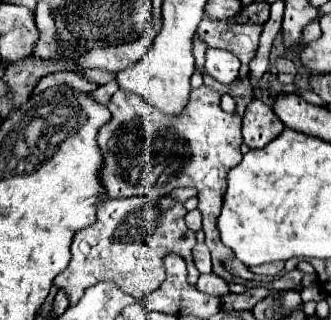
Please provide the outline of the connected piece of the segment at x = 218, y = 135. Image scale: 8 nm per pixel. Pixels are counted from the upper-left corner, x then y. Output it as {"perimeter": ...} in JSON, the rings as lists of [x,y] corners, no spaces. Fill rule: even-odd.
{"perimeter":[[[207,85],[191,91],[189,105],[181,117],[165,117],[157,113],[147,101],[143,101],[135,93],[117,91],[109,101],[109,111],[113,115],[111,123],[101,127],[97,137],[99,147],[103,151],[103,197],[133,197],[133,195],[147,195],[147,197],[165,197],[175,187],[195,187],[199,191],[199,211],[203,215],[203,231],[205,231],[205,245],[211,251],[213,259],[213,273],[231,281],[243,281],[227,273],[221,265],[221,259],[233,257],[229,247],[225,247],[219,239],[217,231],[217,217],[223,205],[223,195],[227,189],[227,171],[233,169],[241,161],[241,117],[227,115],[221,109],[221,95]]]}

